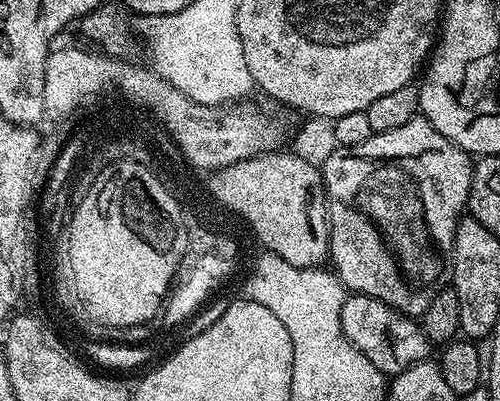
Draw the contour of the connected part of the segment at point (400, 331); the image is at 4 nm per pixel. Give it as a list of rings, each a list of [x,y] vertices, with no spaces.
[[[348,293],[345,304],[341,304],[341,328],[347,339],[385,375],[397,375],[428,357],[429,343],[422,325],[414,317],[385,305],[380,298]]]

